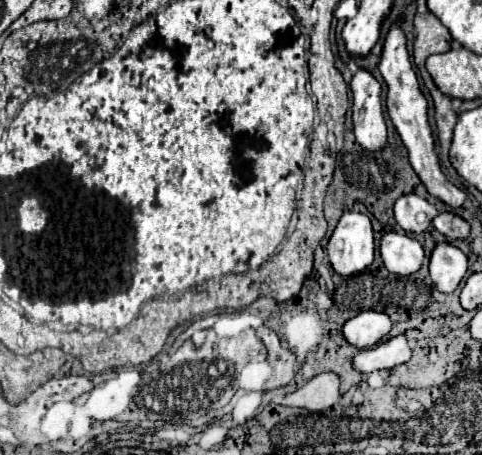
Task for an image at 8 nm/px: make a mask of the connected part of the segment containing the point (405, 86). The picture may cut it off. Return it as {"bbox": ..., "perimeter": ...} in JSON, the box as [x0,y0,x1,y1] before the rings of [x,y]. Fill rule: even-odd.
{"bbox":[379,21,465,207],"perimeter":[[[401,21],[395,23],[391,27],[391,31],[387,33],[387,41],[385,41],[385,47],[383,47],[383,53],[381,53],[381,61],[379,61],[379,71],[381,71],[387,87],[389,87],[389,91],[387,91],[389,117],[393,121],[403,145],[409,151],[409,161],[411,161],[415,173],[419,175],[419,179],[425,183],[427,191],[433,197],[441,199],[449,207],[461,207],[465,203],[465,193],[461,189],[457,189],[455,185],[451,185],[447,181],[447,177],[443,175],[441,167],[439,167],[439,159],[437,159],[437,153],[435,153],[433,137],[431,137],[431,127],[429,127],[429,121],[427,121],[427,99],[423,97],[419,83],[417,83],[417,75],[411,67],[405,35],[401,31]]]}

